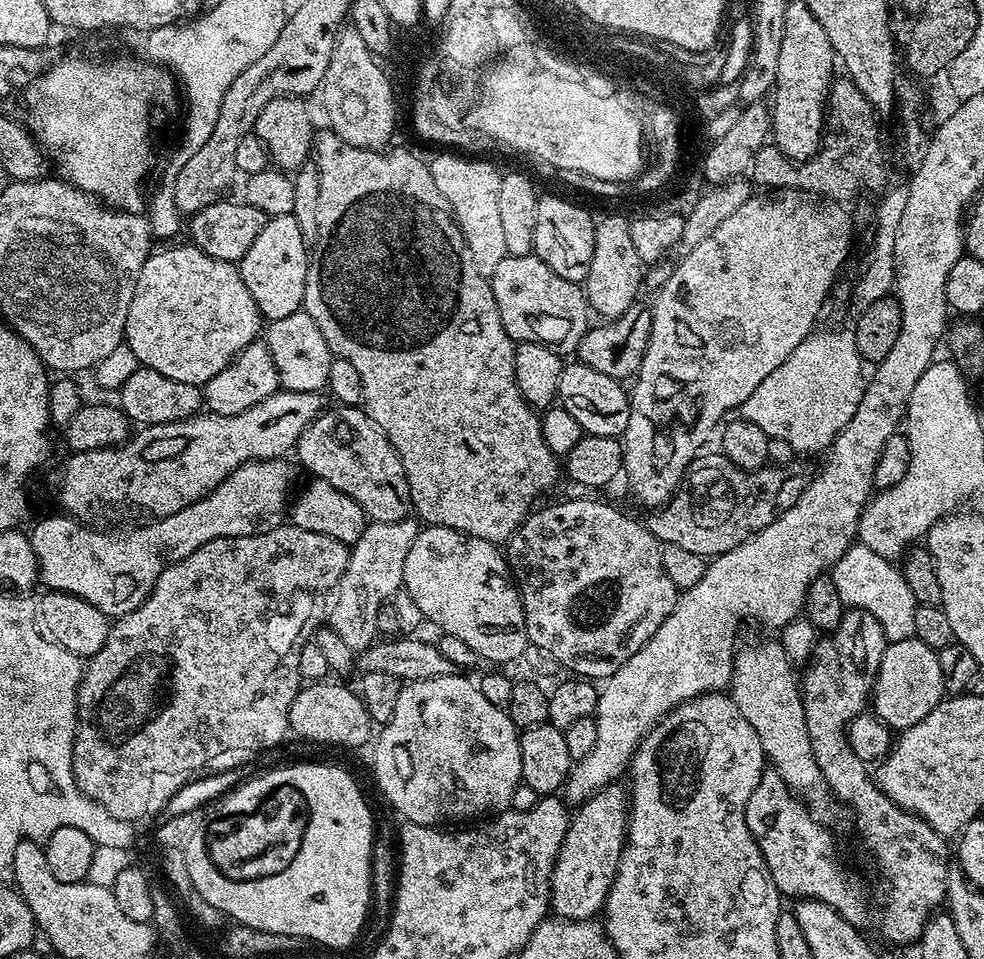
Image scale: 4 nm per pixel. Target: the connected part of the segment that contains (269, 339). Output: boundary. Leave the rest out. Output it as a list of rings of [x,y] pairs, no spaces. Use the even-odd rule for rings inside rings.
[[[301,310],[294,314],[286,314],[286,318],[271,321],[266,328],[266,343],[274,358],[274,366],[278,370],[283,391],[320,392],[327,389],[330,362],[334,357],[318,322],[314,322],[314,318],[310,318],[308,312]]]

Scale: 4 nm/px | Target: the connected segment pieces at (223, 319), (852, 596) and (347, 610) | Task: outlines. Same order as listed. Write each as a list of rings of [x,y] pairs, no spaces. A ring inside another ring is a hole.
[[[188,242],[181,248],[166,247],[170,246],[162,247],[161,252],[153,251],[138,274],[124,327],[126,346],[134,350],[143,367],[158,370],[158,374],[166,374],[166,378],[174,378],[174,382],[203,386],[214,374],[226,370],[229,362],[261,335],[262,317],[233,261],[210,258]]]
[[[856,542],[848,548],[839,562],[832,566],[830,577],[843,605],[866,609],[878,619],[889,641],[907,640],[915,635],[914,616],[919,605],[906,585],[903,571],[893,561],[882,558],[866,545]]]
[[[412,518],[385,524],[372,522],[362,534],[362,538],[358,538],[358,542],[351,545],[346,570],[339,573],[338,579],[330,588],[332,593],[328,596],[326,624],[338,634],[342,634],[343,640],[353,650],[367,650],[377,639],[376,627],[381,627],[382,624],[381,607],[396,591],[401,591],[406,554],[410,554],[410,546],[414,546],[420,529],[421,525]]]

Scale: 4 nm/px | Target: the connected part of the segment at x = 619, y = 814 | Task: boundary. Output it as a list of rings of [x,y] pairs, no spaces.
[[[613,782],[602,791],[596,792],[575,809],[574,815],[568,821],[568,829],[550,877],[550,908],[557,917],[566,920],[590,920],[604,907],[604,900],[616,877],[616,868],[620,865],[620,852],[624,849],[628,826],[630,796],[625,785],[624,788],[622,785],[623,783]]]

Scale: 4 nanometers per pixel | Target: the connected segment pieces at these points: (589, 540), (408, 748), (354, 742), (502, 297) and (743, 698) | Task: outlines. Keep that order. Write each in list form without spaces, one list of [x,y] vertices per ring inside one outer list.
[[[568,500],[541,512],[533,511],[506,548],[509,561],[524,563],[524,581],[519,581],[518,587],[529,645],[541,648],[577,677],[600,682],[615,674],[654,638],[658,626],[666,622],[676,605],[678,589],[662,570],[660,545],[641,521],[631,520],[614,505],[600,500]]]
[[[455,674],[453,676],[420,680],[403,685],[396,696],[395,709],[392,711],[390,722],[383,725],[379,731],[381,734],[374,752],[374,774],[378,786],[389,804],[403,816],[402,820],[407,823],[437,827],[458,818],[470,818],[476,814],[501,811],[511,803],[514,790],[522,782],[520,778],[521,746],[519,729],[508,716],[505,709],[491,705],[483,697],[479,685],[475,681],[470,682],[462,676],[465,675]]]
[[[312,682],[301,687],[289,710],[289,729],[295,731],[304,740],[313,740],[316,744],[337,744],[340,748],[356,748],[368,740],[368,735],[374,729],[374,721],[369,716],[364,701],[360,699],[355,691],[347,688],[347,683],[328,684],[329,682]]]
[[[534,254],[502,258],[490,283],[494,302],[498,302],[498,314],[502,314],[502,326],[513,342],[547,344],[561,354],[575,353],[590,327],[588,297],[580,284],[554,274]]]
[[[780,642],[764,644],[761,648],[742,648],[732,661],[732,701],[738,710],[742,710],[742,718],[754,726],[754,734],[758,734],[762,742],[765,757],[789,788],[800,794],[818,791],[822,788],[822,777],[806,730],[804,698],[797,669]]]

